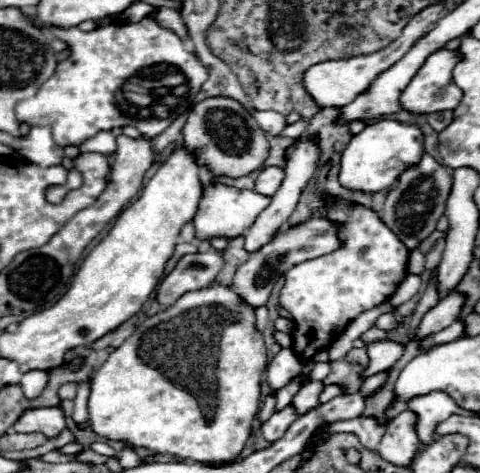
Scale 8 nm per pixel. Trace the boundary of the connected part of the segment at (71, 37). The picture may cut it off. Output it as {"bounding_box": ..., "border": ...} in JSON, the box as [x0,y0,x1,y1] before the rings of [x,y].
{"bounding_box":[16,17,208,147],"border":[[[144,17],[138,23],[110,23],[88,33],[80,31],[78,27],[56,29],[56,25],[48,25],[48,29],[58,39],[66,41],[72,53],[68,59],[58,63],[56,73],[38,89],[34,97],[16,105],[16,117],[20,123],[28,123],[30,127],[48,125],[56,145],[60,147],[82,145],[98,131],[112,131],[114,127],[126,125],[140,129],[152,139],[194,105],[198,89],[208,79],[208,71],[202,67],[198,57],[184,47],[180,37],[170,29],[156,25],[152,17]]]}

